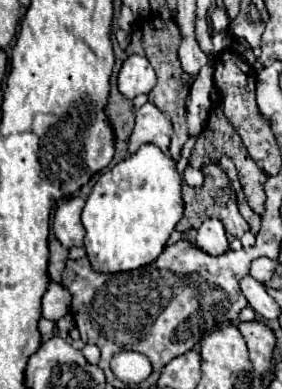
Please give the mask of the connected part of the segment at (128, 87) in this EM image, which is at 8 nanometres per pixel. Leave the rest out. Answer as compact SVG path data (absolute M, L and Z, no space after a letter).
M130 55L118 73L118 89L128 99L134 99L136 95L150 93L156 85L156 73L152 65L142 55Z

